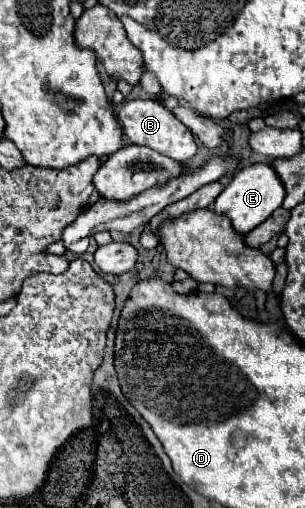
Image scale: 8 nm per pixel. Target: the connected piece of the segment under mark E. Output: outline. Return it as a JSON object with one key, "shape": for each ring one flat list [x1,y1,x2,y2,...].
{"shape":[[250,164,250,166,240,168,232,176,232,180,228,182,228,186,216,198,214,212,228,216,230,222,232,222,232,226,238,232,248,234,258,224,262,224,276,208,282,206,284,194,286,194,286,188,284,188,280,176,276,174,276,170,270,164]]}

